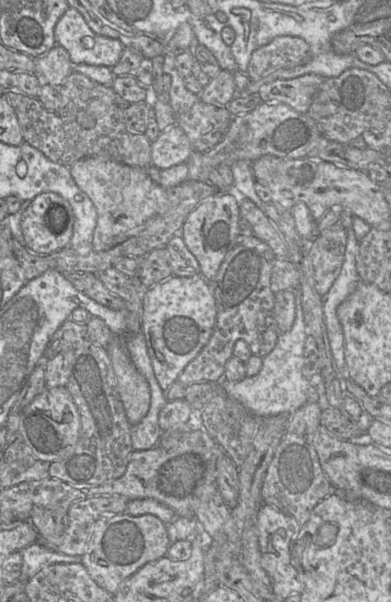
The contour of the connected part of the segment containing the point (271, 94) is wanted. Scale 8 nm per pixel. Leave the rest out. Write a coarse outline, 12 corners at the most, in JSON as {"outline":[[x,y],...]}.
{"outline":[[306,74],[260,87],[266,103],[307,113],[325,78]]}

